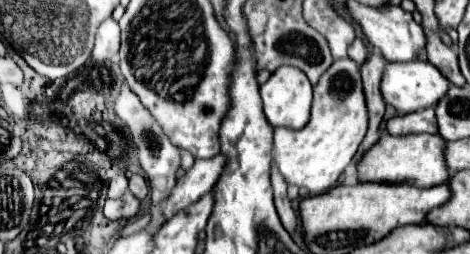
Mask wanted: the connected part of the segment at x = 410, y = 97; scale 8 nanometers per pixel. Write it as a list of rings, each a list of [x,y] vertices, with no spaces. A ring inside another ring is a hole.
[[[422,60],[388,64],[382,78],[382,96],[386,104],[392,104],[400,114],[436,106],[448,88],[450,88],[450,82],[440,74],[440,70],[434,68],[430,62],[422,62]]]

